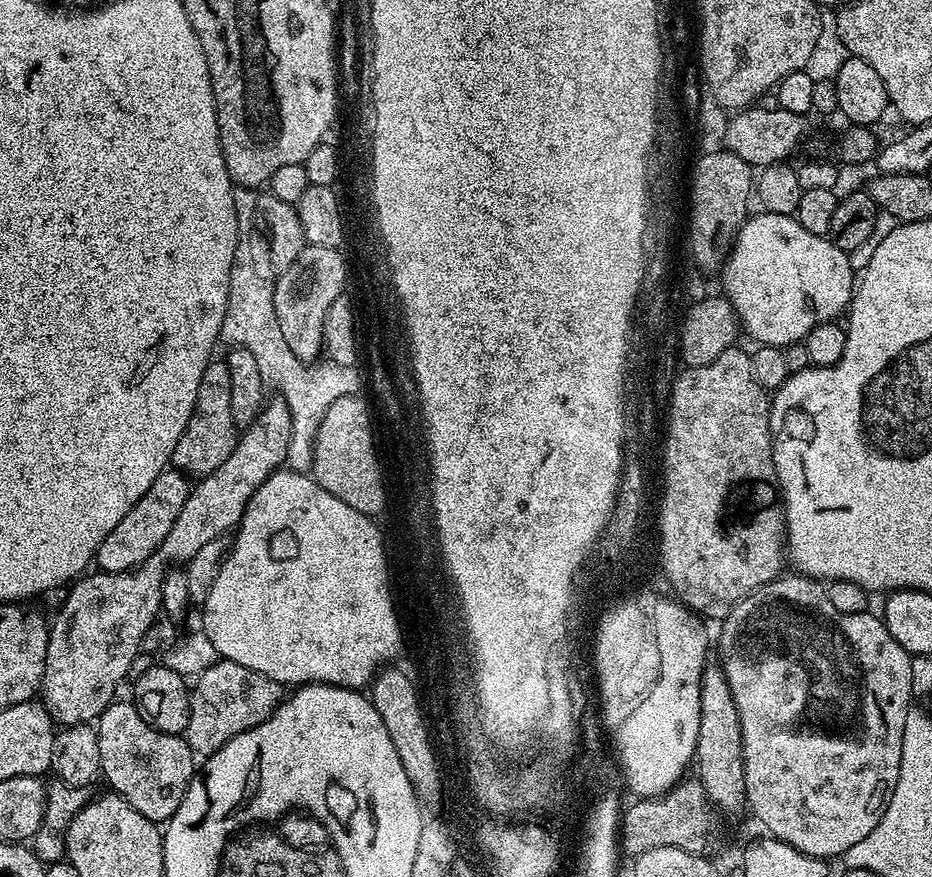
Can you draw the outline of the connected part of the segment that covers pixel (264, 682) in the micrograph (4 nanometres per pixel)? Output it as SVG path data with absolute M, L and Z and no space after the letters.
M220 658L217 659L214 666L210 666L210 670L201 672L199 676L195 677L190 695L192 705L190 706L190 722L188 723L186 739L197 757L207 758L213 756L222 745L230 742L238 734L266 722L266 718L270 718L274 714L277 706L284 703L286 688L278 681L266 678L266 674L258 674L246 666L238 666L238 662L230 662Z

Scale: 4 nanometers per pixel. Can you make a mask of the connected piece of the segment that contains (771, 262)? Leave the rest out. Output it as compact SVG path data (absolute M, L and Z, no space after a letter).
M763 210L749 215L736 242L728 253L722 269L724 276L723 295L732 303L736 311L738 324L757 341L760 346L769 348L787 348L790 344L798 344L814 330L816 324L830 324L836 316L845 311L852 303L854 295L854 269L849 253L838 250L827 236L810 234L810 230L802 230L795 216L783 216Z

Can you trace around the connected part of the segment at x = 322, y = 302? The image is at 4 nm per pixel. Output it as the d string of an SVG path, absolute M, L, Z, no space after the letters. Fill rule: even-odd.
M308 244L296 261L285 272L279 273L280 281L275 281L272 289L274 314L282 326L286 344L305 362L315 361L321 355L326 314L330 306L334 306L334 298L338 298L346 288L345 280L350 275L350 269L344 265L342 253L340 248Z

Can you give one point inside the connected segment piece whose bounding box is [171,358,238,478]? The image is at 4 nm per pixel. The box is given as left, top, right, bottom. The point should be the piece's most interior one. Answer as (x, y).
(210, 436)

